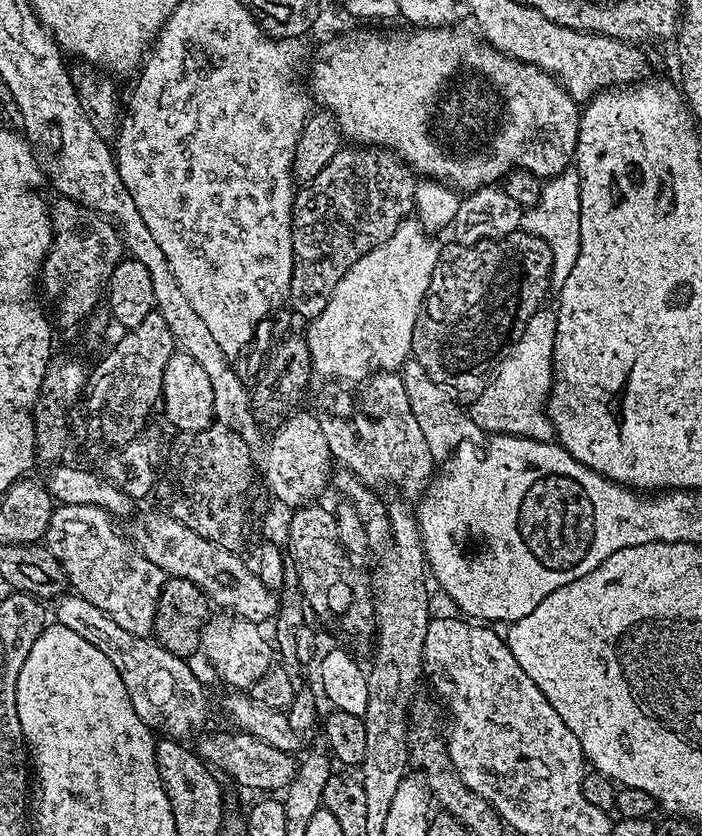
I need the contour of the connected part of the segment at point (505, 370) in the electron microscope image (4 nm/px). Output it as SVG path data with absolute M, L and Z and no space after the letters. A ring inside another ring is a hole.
M542 306L530 318L526 330L522 330L522 338L507 349L487 384L481 392L477 392L471 401L470 415L473 422L485 433L521 436L527 440L551 441L554 433L552 423L546 411L548 396L552 392L552 359L554 358L554 338L556 337L556 314L551 307Z

